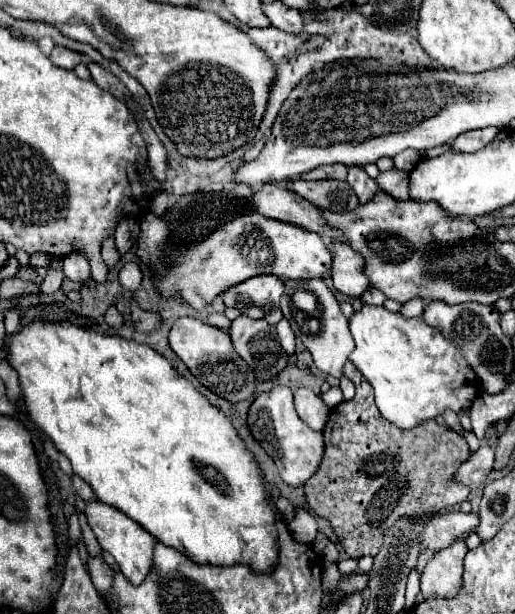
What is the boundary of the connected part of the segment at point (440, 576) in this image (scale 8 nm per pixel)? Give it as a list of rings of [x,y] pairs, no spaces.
[[[463,539],[433,555],[421,575],[421,593],[429,597],[457,597],[463,587],[463,559],[467,553]]]

